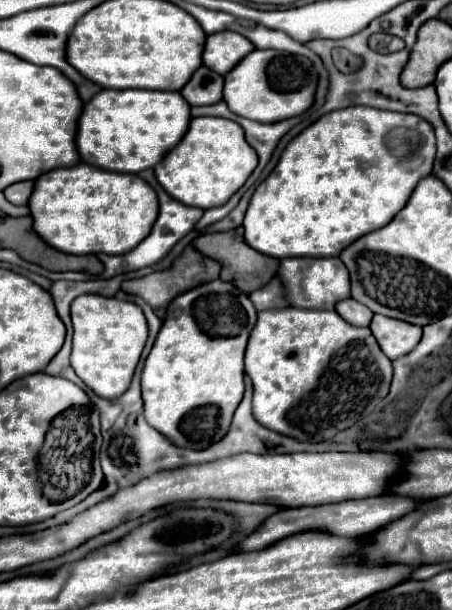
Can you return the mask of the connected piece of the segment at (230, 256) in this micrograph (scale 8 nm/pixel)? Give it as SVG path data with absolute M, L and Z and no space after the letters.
M243 228L221 232L221 234L201 234L193 240L193 248L197 248L203 256L217 260L223 270L221 270L221 280L231 282L239 288L239 292L251 294L253 290L259 290L271 282L271 278L277 274L279 260L265 256L253 248L249 248L243 240Z

